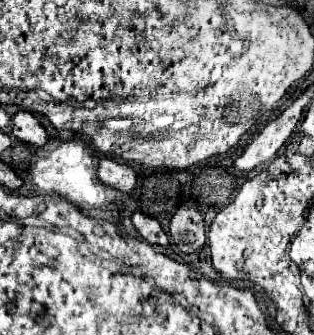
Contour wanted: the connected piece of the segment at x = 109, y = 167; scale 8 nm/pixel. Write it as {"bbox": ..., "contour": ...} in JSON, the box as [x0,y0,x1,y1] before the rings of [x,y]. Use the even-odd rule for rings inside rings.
{"bbox":[99,156,135,192],"contour":[[[103,156],[99,164],[99,178],[103,184],[109,184],[111,188],[119,192],[133,192],[135,188],[135,172],[131,166],[117,162],[115,158]]]}

